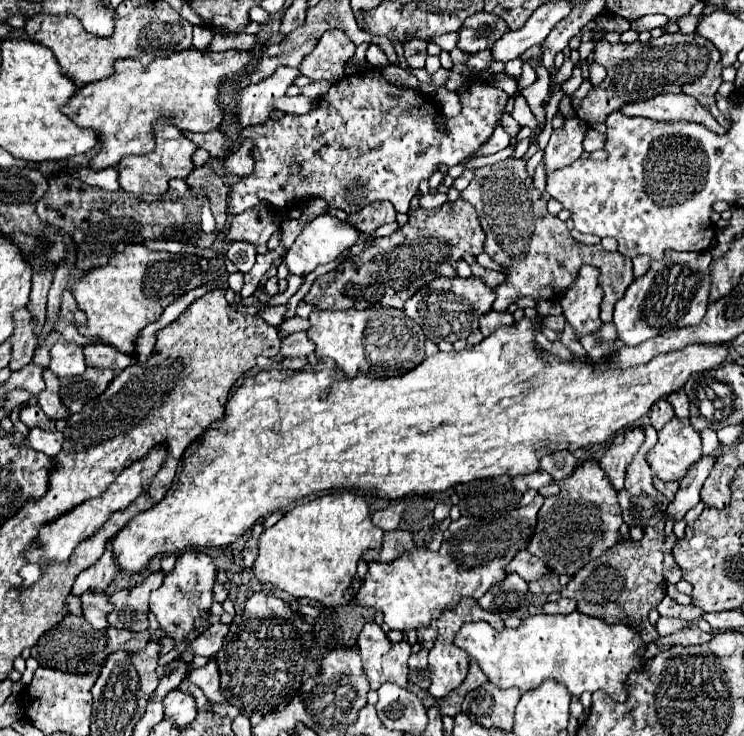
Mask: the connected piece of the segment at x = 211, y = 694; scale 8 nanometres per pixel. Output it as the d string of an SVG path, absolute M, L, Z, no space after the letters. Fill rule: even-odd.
M214 657L204 667L192 669L190 675L188 675L188 679L204 691L204 695L208 697L208 701L228 705L228 699L220 691L220 671L218 671L218 665L216 665Z

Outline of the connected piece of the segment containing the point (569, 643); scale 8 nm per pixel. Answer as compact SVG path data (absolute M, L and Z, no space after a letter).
M580 611L568 615L534 615L524 619L520 627L504 631L494 631L484 621L466 623L458 631L454 645L474 657L490 683L500 689L518 687L520 691L530 691L544 679L556 679L568 687L570 695L602 689L614 701L626 701L628 675L644 671L646 663L642 659L646 643L638 631L632 631L628 621L610 625Z

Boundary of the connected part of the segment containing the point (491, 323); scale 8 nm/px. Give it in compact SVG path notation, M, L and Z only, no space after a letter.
M488 311L488 313L484 313L484 315L480 317L480 331L482 331L484 335L490 335L490 333L494 333L498 327L502 327L502 325L512 325L512 323L514 323L512 313L508 313L508 311L504 311L504 313Z

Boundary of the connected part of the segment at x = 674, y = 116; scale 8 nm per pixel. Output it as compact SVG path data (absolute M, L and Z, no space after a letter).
M656 95L640 103L628 103L622 107L622 113L628 117L648 117L654 121L696 121L706 125L718 135L724 135L726 129L716 123L706 107L702 107L690 95Z

